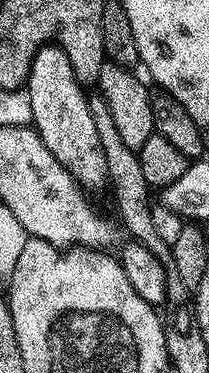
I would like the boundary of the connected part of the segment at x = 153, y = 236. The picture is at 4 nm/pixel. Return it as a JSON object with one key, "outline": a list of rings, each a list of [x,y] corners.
{"outline":[[[91,94],[87,97],[89,114],[93,114],[93,126],[97,126],[97,138],[101,138],[101,150],[105,150],[105,162],[107,163],[107,179],[109,189],[115,194],[115,200],[119,203],[117,208],[126,230],[134,241],[139,241],[147,250],[155,248],[159,256],[169,256],[172,254],[171,245],[162,241],[158,237],[157,230],[154,229],[152,218],[152,207],[147,204],[149,189],[145,182],[145,174],[141,174],[141,162],[136,149],[125,146],[121,139],[121,133],[113,123],[113,114],[109,114],[109,106],[105,102],[102,94]]]}

